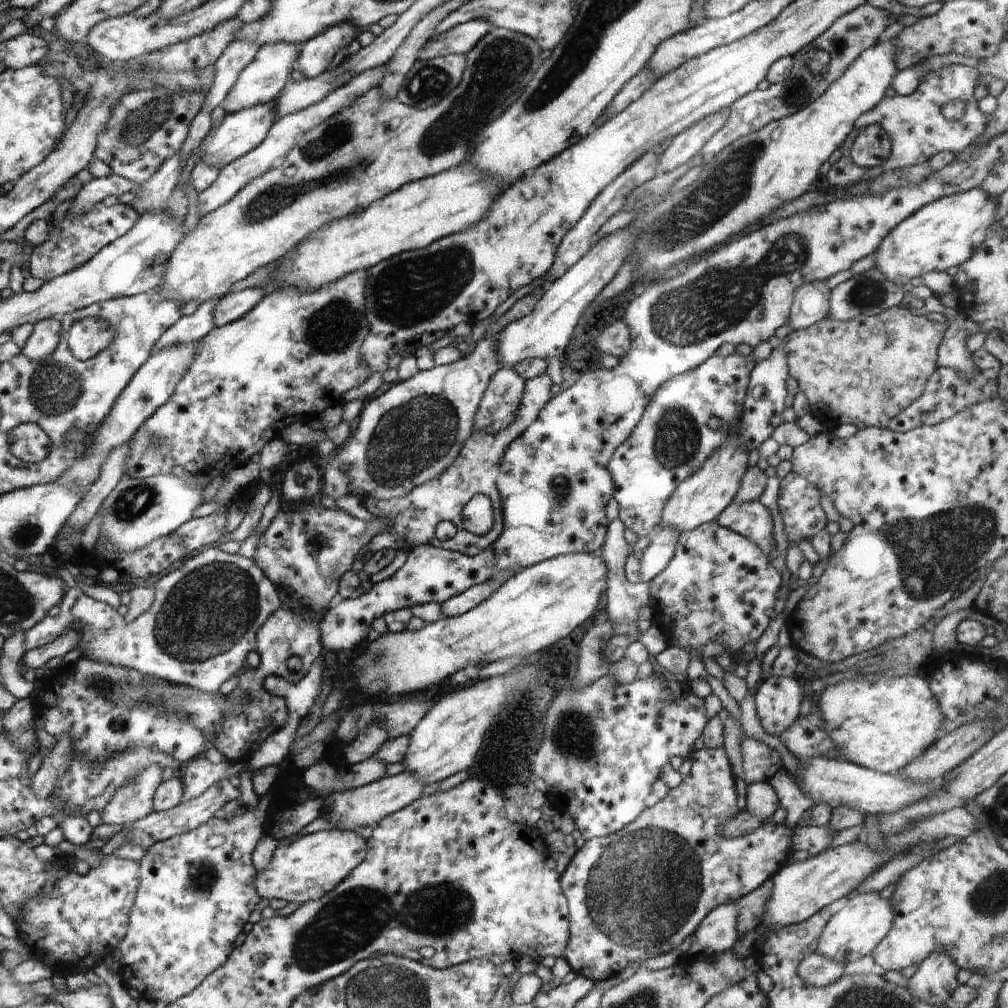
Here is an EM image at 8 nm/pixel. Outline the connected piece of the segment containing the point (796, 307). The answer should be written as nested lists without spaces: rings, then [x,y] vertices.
[[[827,280],[802,284],[795,290],[788,322],[793,330],[803,330],[828,316],[830,291]]]

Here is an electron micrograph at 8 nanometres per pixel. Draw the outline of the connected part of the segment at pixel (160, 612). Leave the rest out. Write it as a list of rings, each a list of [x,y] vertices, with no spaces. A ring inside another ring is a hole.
[[[218,547],[204,548],[196,554],[196,556],[185,558],[179,565],[175,565],[175,567],[171,568],[166,575],[161,576],[158,581],[153,584],[152,589],[154,591],[154,602],[152,602],[152,606],[150,606],[148,611],[132,620],[132,622],[124,622],[123,617],[119,615],[110,604],[95,600],[86,595],[78,586],[67,588],[58,605],[60,608],[59,614],[55,617],[44,617],[42,622],[39,622],[25,632],[24,642],[26,642],[26,651],[48,645],[49,642],[54,642],[57,638],[64,636],[64,634],[68,634],[70,630],[80,630],[80,632],[82,632],[82,638],[80,638],[78,648],[82,649],[82,657],[84,658],[90,658],[90,660],[94,660],[94,662],[102,662],[102,664],[106,664],[106,666],[110,664],[110,666],[116,665],[124,666],[124,668],[133,668],[144,676],[150,676],[150,678],[159,676],[167,683],[192,686],[202,690],[202,692],[206,692],[206,694],[214,694],[214,692],[218,692],[220,686],[222,686],[226,680],[240,674],[240,672],[248,666],[246,656],[256,648],[256,633],[258,632],[258,628],[260,628],[260,626],[268,620],[268,617],[274,614],[274,612],[280,608],[280,604],[282,604],[282,600],[280,600],[280,596],[278,595],[280,589],[266,578],[266,574],[256,566],[254,560],[247,559],[238,553],[225,553],[218,549]]]

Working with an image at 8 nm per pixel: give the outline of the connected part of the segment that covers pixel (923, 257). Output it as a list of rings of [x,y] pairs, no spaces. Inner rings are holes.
[[[979,187],[972,188],[963,193],[953,194],[939,198],[920,210],[917,210],[905,218],[898,226],[891,230],[882,244],[875,250],[876,268],[894,284],[906,284],[917,281],[926,276],[929,272],[945,271],[950,266],[958,266],[966,262],[986,240],[989,228],[996,222],[996,207],[998,197],[986,194]]]

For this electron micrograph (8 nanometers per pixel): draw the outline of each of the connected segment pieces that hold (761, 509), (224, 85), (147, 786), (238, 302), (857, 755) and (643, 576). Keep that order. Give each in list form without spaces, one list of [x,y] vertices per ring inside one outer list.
[[[732,501],[716,518],[718,526],[733,530],[754,542],[772,560],[774,554],[774,524],[769,508],[760,501]]]
[[[248,40],[228,43],[214,63],[216,74],[214,74],[214,82],[205,96],[204,110],[211,112],[216,106],[222,105],[230,88],[239,79],[240,72],[254,60],[260,47],[256,42],[248,42]]]
[[[148,766],[136,782],[130,782],[101,812],[102,824],[133,823],[152,812],[152,802],[156,789],[162,782],[162,768]]]
[[[260,287],[229,292],[220,298],[216,306],[214,306],[214,312],[212,312],[214,326],[222,327],[238,320],[238,318],[242,318],[264,297],[264,290]]]
[[[920,673],[872,681],[840,681],[826,686],[817,694],[814,703],[822,714],[824,730],[830,736],[830,742],[834,742],[834,750],[838,750],[842,759],[881,773],[902,770],[914,758],[924,754],[940,737],[938,728],[942,726],[942,710],[928,686],[926,677],[921,677]]]
[[[670,526],[658,527],[651,535],[648,546],[641,552],[638,583],[649,583],[670,564],[678,538],[678,530]]]

